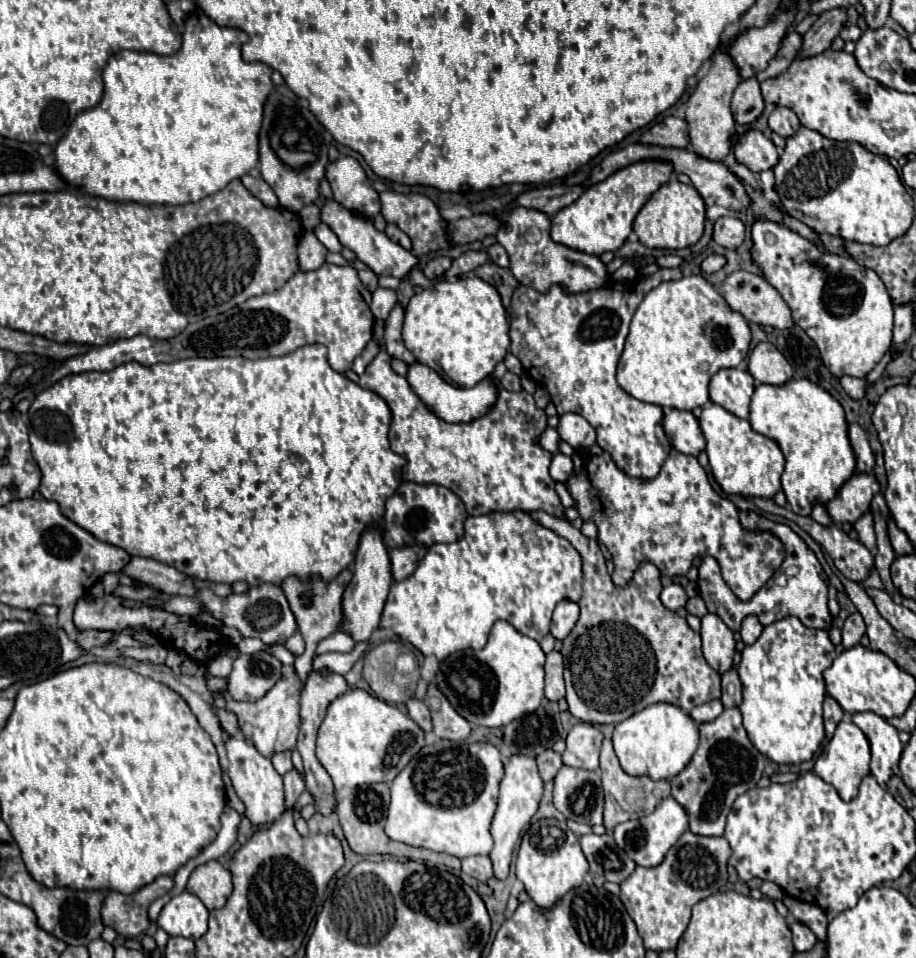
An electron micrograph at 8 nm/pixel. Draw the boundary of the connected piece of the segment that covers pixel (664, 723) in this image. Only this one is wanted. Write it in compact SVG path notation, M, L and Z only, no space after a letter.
M659 702L619 722L613 732L615 754L621 768L633 776L649 776L653 780L669 780L677 776L693 758L699 746L699 726L679 706Z

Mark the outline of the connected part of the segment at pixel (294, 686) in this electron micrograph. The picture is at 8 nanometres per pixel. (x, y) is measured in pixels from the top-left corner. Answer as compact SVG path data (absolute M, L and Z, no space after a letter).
M283 666L283 678L257 702L227 702L225 708L231 714L237 714L239 730L249 740L261 756L271 758L277 752L293 750L299 734L299 694L301 680L297 678L293 666Z

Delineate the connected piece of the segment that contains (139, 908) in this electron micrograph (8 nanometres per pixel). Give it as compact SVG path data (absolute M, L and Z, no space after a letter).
M159 876L149 886L143 886L141 890L127 896L121 892L109 892L101 908L103 924L117 930L117 934L121 936L137 936L145 932L149 928L149 904L155 898L165 896L173 888L173 884L175 882L171 876Z

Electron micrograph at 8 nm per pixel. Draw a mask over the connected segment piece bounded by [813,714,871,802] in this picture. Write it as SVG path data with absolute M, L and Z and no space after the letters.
M845 714L843 720L839 722L837 730L835 730L835 736L827 742L827 746L823 748L821 756L817 758L815 766L813 766L813 772L823 778L827 784L835 786L835 790L839 792L841 800L849 802L851 798L857 796L857 790L859 790L859 784L861 780L869 774L869 760L871 760L871 748L869 748L869 740L865 738L863 730L859 726L853 724L851 716Z

